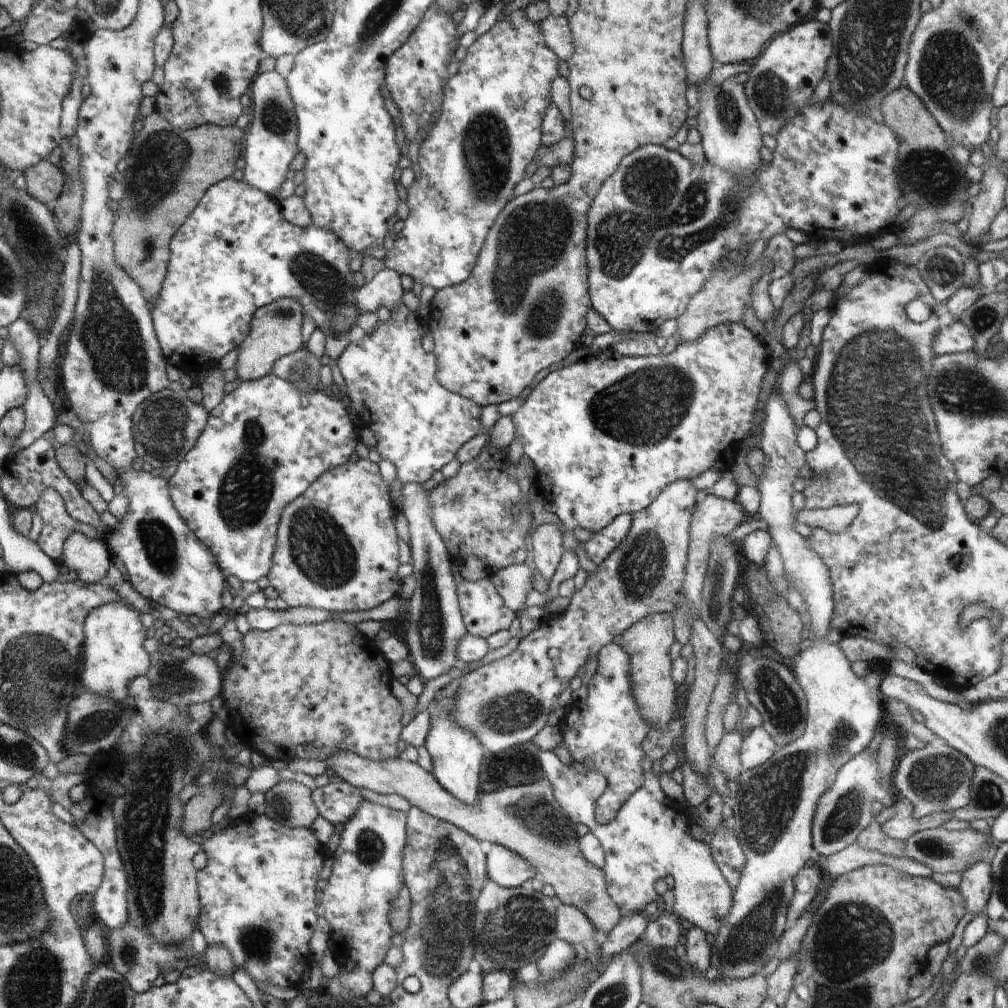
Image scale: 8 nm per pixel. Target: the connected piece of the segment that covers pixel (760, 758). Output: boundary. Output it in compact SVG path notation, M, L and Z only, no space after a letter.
M762 724L746 732L741 745L739 753L744 771L761 766L778 750L776 742Z

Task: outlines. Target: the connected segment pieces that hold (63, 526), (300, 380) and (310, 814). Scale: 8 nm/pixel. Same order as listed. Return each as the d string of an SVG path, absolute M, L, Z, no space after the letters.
M44 489L33 510L37 510L43 520L37 543L46 556L60 564L64 544L74 532L78 520L66 510L64 499L54 489Z
M297 350L294 353L287 354L280 360L274 362L271 373L279 376L288 382L291 382L298 390L302 392L312 390L320 382L326 387L331 386L333 382L332 368L326 365L320 365L320 359L316 358L308 350Z
M280 782L266 793L265 815L284 827L311 829L318 816L310 790L298 782Z

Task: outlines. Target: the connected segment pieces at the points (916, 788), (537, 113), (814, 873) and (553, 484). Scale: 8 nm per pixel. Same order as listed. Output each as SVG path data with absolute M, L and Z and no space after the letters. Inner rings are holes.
M942 739L927 744L922 749L902 753L893 771L893 783L899 796L913 806L913 816L922 818L932 812L952 812L965 808L970 802L970 786L974 776L974 764L965 754L954 750Z
M524 10L511 12L510 15L502 21L497 21L492 29L488 30L484 35L479 36L477 40L467 48L468 54L462 61L460 71L453 77L449 78L443 90L443 101L441 113L437 118L429 137L420 145L418 152L418 166L422 171L418 180L415 178L412 186L407 189L408 202L406 203L410 209L410 215L404 221L404 228L400 234L395 236L395 248L390 253L386 253L384 260L388 269L396 271L399 275L410 274L416 282L420 282L422 286L432 286L436 291L444 287L454 286L464 282L472 272L478 255L481 252L486 235L489 228L493 225L494 220L498 218L498 214L510 201L514 187L524 179L524 170L526 166L534 160L537 150L541 145L541 124L544 114L551 101L550 84L558 74L559 56L550 48L545 46L544 37L538 23L530 21Z
M806 865L794 876L795 894L786 912L785 930L791 928L800 918L801 914L813 902L821 883L824 880L822 870L817 866Z
M740 321L725 322L718 326L706 329L698 338L691 341L682 341L668 354L656 354L649 357L631 357L620 354L613 348L604 350L598 355L587 356L574 364L550 372L532 390L528 400L514 414L515 439L519 438L524 444L525 454L534 462L534 476L538 478L536 487L545 497L546 503L556 504L556 513L567 530L590 530L598 532L607 527L618 515L631 515L644 510L669 485L676 481L690 481L700 476L706 470L728 471L735 466L734 460L737 449L750 434L754 422L756 401L760 394L762 378L769 368L767 365L764 345L758 341L750 330Z

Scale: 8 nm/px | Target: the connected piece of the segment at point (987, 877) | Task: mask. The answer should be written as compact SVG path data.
M980 860L962 872L959 888L966 904L966 913L982 915L986 911L992 892L992 866L990 860Z

